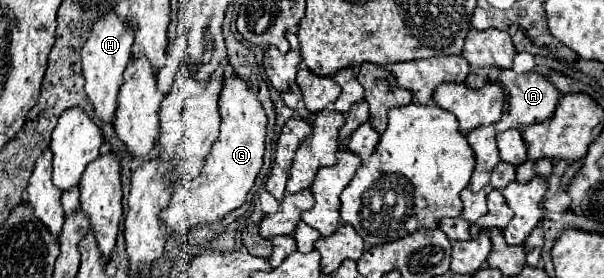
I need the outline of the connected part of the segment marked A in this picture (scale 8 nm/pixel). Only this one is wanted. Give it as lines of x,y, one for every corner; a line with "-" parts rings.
493,67
489,71
489,81
497,81
503,85
507,99
509,99
509,109
505,119
501,119
501,123
497,123
497,131
505,131
509,127
525,127
531,123
541,123
543,119
549,119
555,113
555,107
561,99
561,91
549,81
547,75
537,73
537,71
529,71
529,73
515,73
513,69
499,69

